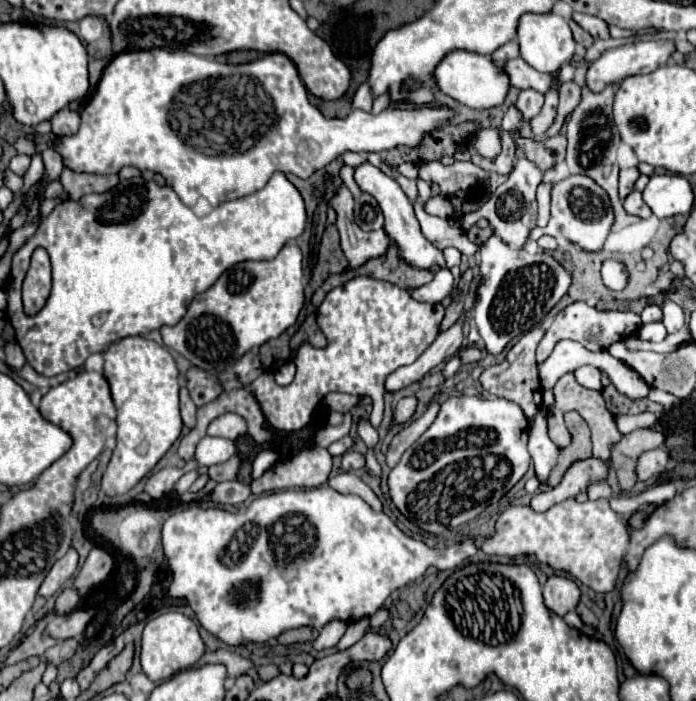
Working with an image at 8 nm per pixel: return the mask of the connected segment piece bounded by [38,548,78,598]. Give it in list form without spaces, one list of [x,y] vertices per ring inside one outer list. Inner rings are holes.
[[[70,548],[70,550],[66,552],[66,556],[62,556],[62,558],[50,568],[50,572],[46,574],[46,578],[44,578],[44,582],[42,582],[40,590],[38,590],[38,594],[44,596],[44,598],[54,596],[54,594],[64,586],[64,582],[76,572],[76,568],[78,568],[78,554],[76,554],[74,548]]]

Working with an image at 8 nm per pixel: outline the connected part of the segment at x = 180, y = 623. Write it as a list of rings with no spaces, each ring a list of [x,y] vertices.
[[[165,609],[159,615],[149,619],[142,634],[142,670],[154,682],[170,680],[176,672],[194,666],[206,652],[206,644],[200,638],[198,626],[177,609]]]

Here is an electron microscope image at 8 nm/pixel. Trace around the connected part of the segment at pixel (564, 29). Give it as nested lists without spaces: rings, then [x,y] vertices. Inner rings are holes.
[[[522,14],[518,22],[518,44],[520,44],[520,56],[536,70],[540,72],[554,72],[562,64],[568,64],[574,56],[574,38],[568,22],[554,14]]]

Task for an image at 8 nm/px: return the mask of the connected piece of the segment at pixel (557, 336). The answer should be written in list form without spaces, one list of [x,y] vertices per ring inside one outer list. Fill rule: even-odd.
[[[574,302],[574,304],[566,306],[566,308],[556,316],[554,324],[546,330],[544,338],[542,338],[540,344],[538,344],[536,360],[538,360],[538,362],[544,362],[544,360],[552,354],[556,342],[560,342],[560,340],[564,340],[564,338],[568,338],[568,340],[578,340],[578,342],[582,342],[588,350],[598,352],[598,350],[608,348],[612,342],[618,342],[618,340],[624,340],[624,338],[636,334],[640,326],[642,326],[640,316],[634,314],[634,312],[628,312],[628,310],[626,310],[626,312],[608,312],[608,310],[598,310],[598,308],[594,308],[594,306],[586,304],[586,302]]]

